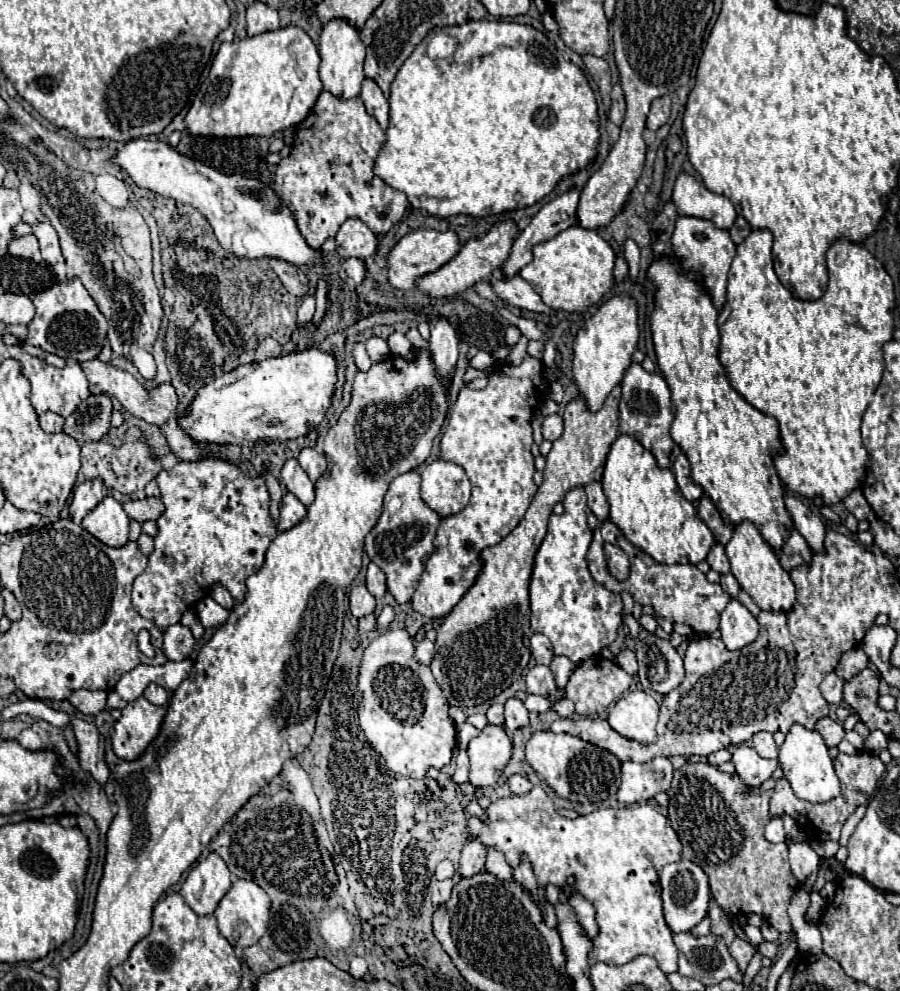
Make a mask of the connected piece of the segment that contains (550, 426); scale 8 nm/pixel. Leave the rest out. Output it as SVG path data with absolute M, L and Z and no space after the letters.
M548 415L548 417L544 417L542 435L548 441L556 441L562 435L562 417L560 415Z

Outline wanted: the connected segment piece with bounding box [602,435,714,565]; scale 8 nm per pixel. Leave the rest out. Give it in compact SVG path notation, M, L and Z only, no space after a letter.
M620 435L612 443L602 487L610 501L610 521L626 535L628 541L650 553L656 561L666 565L696 565L708 555L710 545L714 545L714 537L698 517L694 505L680 495L674 473L670 469L660 469L654 455L630 435Z

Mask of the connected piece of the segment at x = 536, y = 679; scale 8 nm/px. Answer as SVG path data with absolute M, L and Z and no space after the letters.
M536 665L526 675L526 693L548 695L554 689L554 677L546 665Z

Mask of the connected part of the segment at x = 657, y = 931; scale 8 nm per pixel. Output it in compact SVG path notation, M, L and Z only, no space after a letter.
M534 787L532 791L528 791L528 793L522 795L522 797L498 799L492 802L486 811L488 811L488 817L490 817L490 819L488 819L488 825L482 825L480 819L470 817L470 821L468 821L468 835L470 835L470 839L480 839L486 847L498 847L498 849L506 855L506 861L510 863L510 867L518 865L518 861L524 859L524 857L530 859L530 861L532 861L532 867L534 867L534 873L536 873L536 877L538 877L538 883L540 883L542 887L546 887L548 883L554 883L554 885L558 885L558 887L562 889L562 887L566 885L566 877L568 877L568 875L574 875L574 877L578 879L578 883L576 883L574 889L578 889L578 893L582 893L586 899L590 899L590 901L596 905L596 913L598 913L600 933L596 935L596 939L594 939L594 949L592 949L598 961L602 961L602 963L606 963L606 965L624 965L624 963L628 963L628 961L632 961L632 959L636 959L636 957L640 957L640 955L648 955L648 957L654 957L654 959L658 961L660 969L662 969L666 975L678 971L678 951L676 951L676 947L674 947L674 943L672 943L672 931L670 931L670 927L666 925L664 913L662 913L662 899L660 899L660 889L658 889L658 873L662 871L662 867L664 867L666 863L672 863L672 861L680 861L680 859L682 859L682 843L680 843L676 831L668 825L668 819L666 819L656 807L652 807L650 803L640 803L640 805L632 805L632 807L624 807L624 809L596 809L596 811L592 811L590 815L580 815L580 817L576 817L576 819L564 819L564 817L560 817L560 815L556 813L556 809L554 809L550 797L544 793L544 789L542 789L542 787Z

